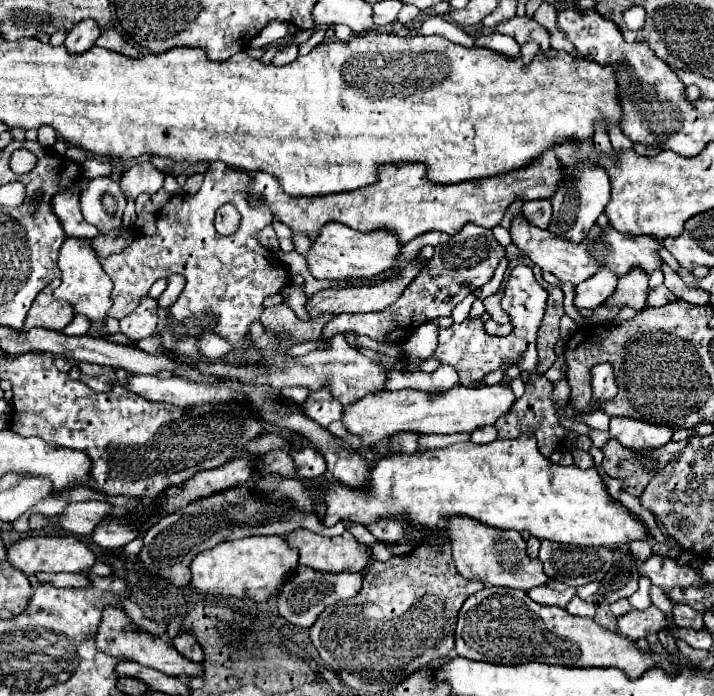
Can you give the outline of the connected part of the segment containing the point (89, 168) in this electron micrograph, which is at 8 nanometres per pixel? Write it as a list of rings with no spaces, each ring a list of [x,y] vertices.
[[[87,159],[82,164],[81,178],[92,179],[96,177],[110,177],[112,164],[97,159]]]

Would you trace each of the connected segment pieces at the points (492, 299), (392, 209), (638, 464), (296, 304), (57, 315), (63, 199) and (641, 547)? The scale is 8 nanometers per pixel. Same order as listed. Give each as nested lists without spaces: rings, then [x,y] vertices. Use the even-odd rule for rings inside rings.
[[[501,288],[492,296],[488,296],[488,298],[484,298],[484,306],[486,306],[486,312],[490,314],[490,318],[494,320],[494,322],[508,322],[510,320],[510,316],[502,310],[501,300],[503,298],[504,288]]]
[[[548,152],[532,164],[532,168],[524,168],[524,172],[512,172],[512,176],[496,176],[496,180],[468,180],[458,184],[438,184],[426,178],[424,164],[390,164],[380,168],[380,180],[368,188],[358,188],[356,192],[340,192],[312,198],[292,198],[282,192],[282,188],[272,180],[272,176],[264,172],[256,172],[248,182],[248,204],[256,208],[256,198],[264,202],[266,208],[274,214],[276,220],[286,224],[292,232],[302,232],[314,238],[320,228],[328,222],[340,222],[360,232],[372,232],[376,228],[392,228],[402,244],[412,238],[440,230],[446,234],[456,234],[468,222],[478,224],[482,228],[494,228],[500,224],[506,208],[514,200],[538,200],[552,198],[564,180],[564,166],[560,160]]]
[[[610,440],[604,452],[604,474],[612,478],[622,478],[626,492],[632,496],[640,496],[650,482],[650,478],[660,472],[680,450],[686,448],[684,442],[670,442],[664,448],[656,448],[652,452],[628,452],[626,448],[618,446],[616,440]]]
[[[290,284],[286,292],[288,292],[288,298],[286,298],[288,306],[290,306],[290,308],[296,312],[296,316],[298,316],[300,320],[304,320],[304,308],[300,308],[300,304],[304,304],[306,296],[304,296],[304,290],[302,290],[302,286]]]
[[[56,282],[48,284],[34,300],[28,316],[26,316],[26,326],[24,326],[24,332],[28,332],[30,328],[56,328],[56,330],[62,330],[64,326],[68,326],[72,322],[72,308],[68,308],[68,304],[60,304],[60,300],[56,300],[52,296],[56,288]],[[42,324],[64,324],[64,326],[42,326]]]
[[[58,192],[52,198],[52,210],[58,216],[66,236],[74,236],[74,238],[94,238],[94,236],[98,236],[98,228],[88,224],[82,218],[78,194]]]
[[[652,539],[647,541],[633,541],[630,544],[630,551],[636,556],[640,561],[646,560],[648,556],[652,554]]]

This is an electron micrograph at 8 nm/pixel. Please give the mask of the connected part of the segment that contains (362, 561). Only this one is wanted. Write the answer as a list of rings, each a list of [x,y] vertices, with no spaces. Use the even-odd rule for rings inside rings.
[[[294,530],[284,540],[298,548],[300,566],[318,572],[360,572],[368,560],[368,546],[360,544],[350,532],[324,538],[310,530]]]

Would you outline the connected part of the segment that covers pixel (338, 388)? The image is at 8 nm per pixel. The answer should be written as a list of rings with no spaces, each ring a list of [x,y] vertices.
[[[336,334],[330,340],[326,350],[314,350],[302,358],[292,358],[292,356],[276,356],[276,358],[266,358],[266,364],[276,364],[276,372],[266,374],[262,368],[252,368],[252,366],[232,366],[232,364],[198,364],[200,372],[204,374],[214,374],[220,378],[236,378],[244,382],[262,382],[262,384],[272,384],[276,390],[284,386],[306,386],[310,390],[316,390],[324,382],[330,382],[334,398],[344,406],[352,406],[356,400],[366,396],[368,392],[382,390],[382,384],[386,380],[386,372],[382,366],[370,362],[364,358],[356,348],[352,348],[344,334]]]

